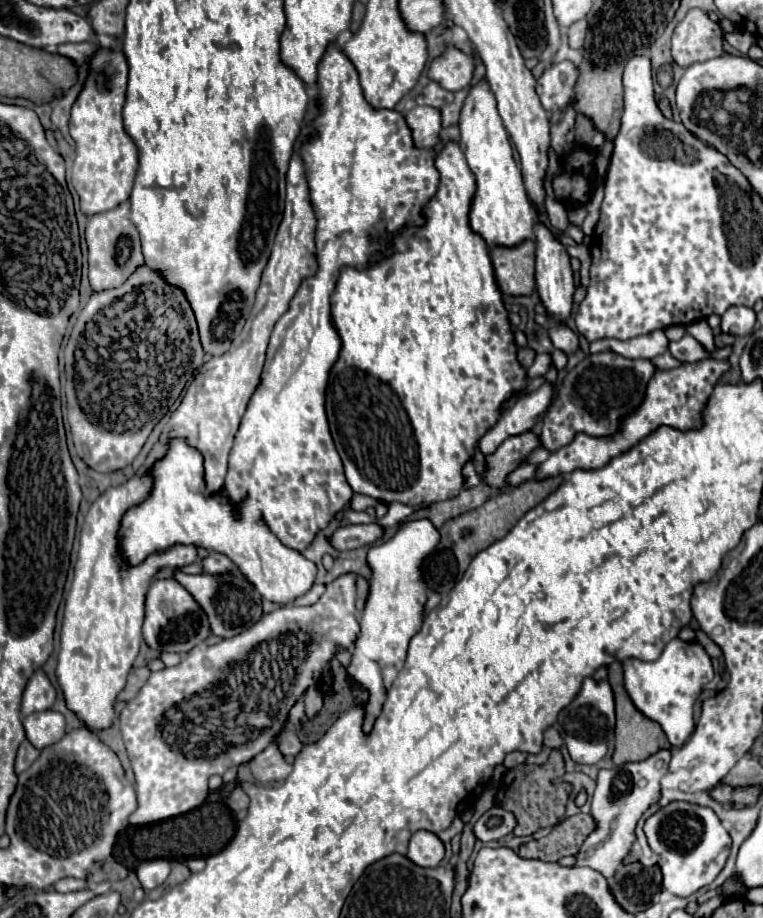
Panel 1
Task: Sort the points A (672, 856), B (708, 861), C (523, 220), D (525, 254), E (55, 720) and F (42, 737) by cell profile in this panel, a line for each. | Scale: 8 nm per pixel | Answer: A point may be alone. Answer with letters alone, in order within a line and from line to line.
A B
C
D
E F

